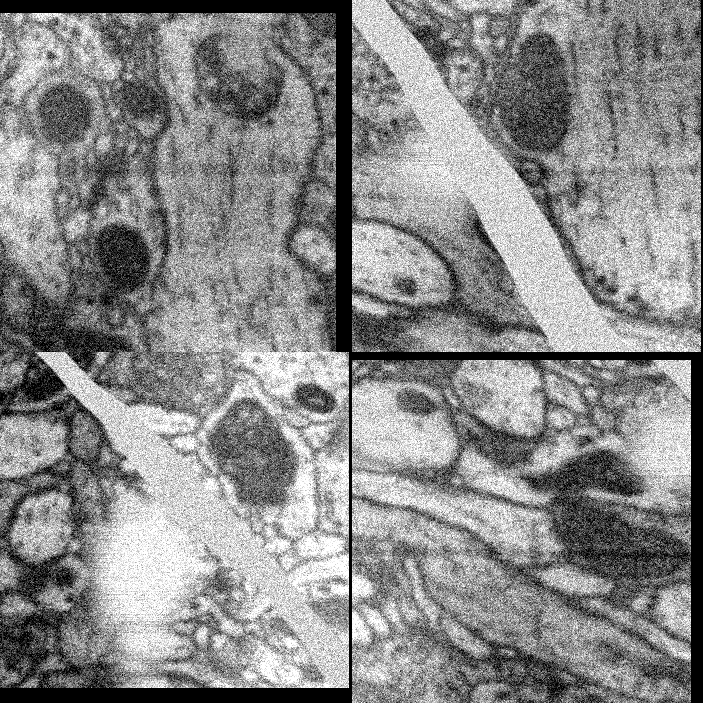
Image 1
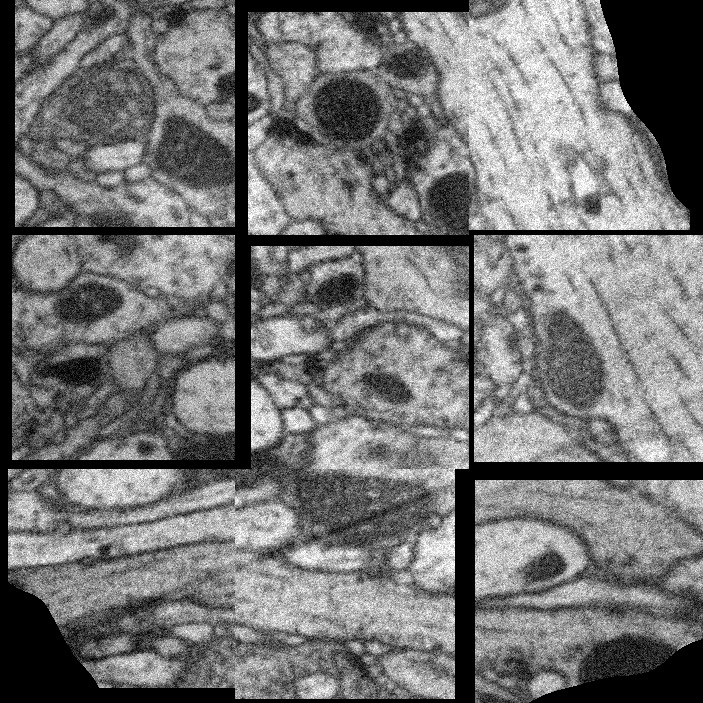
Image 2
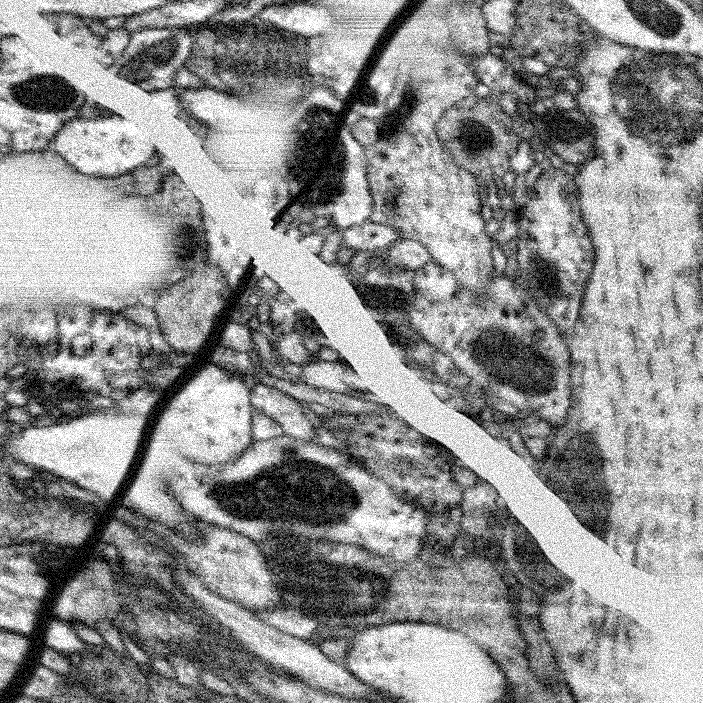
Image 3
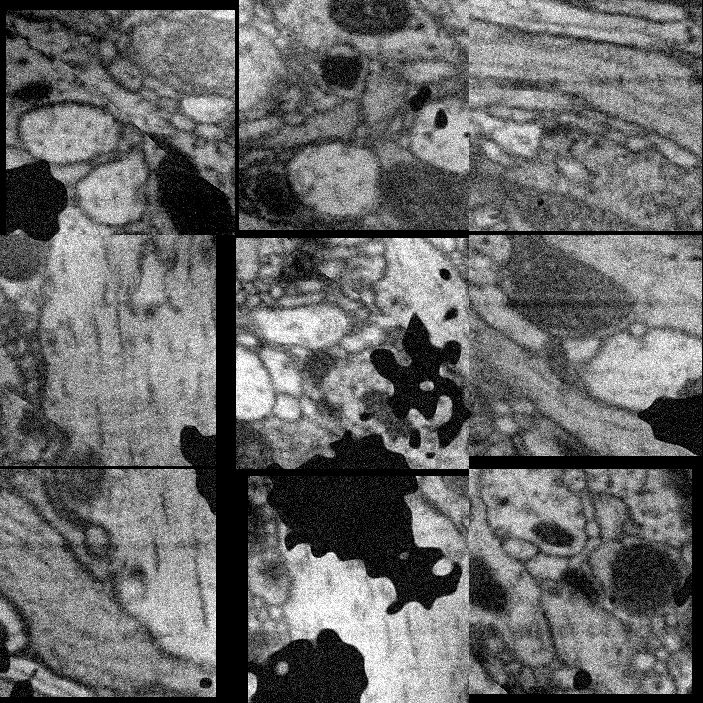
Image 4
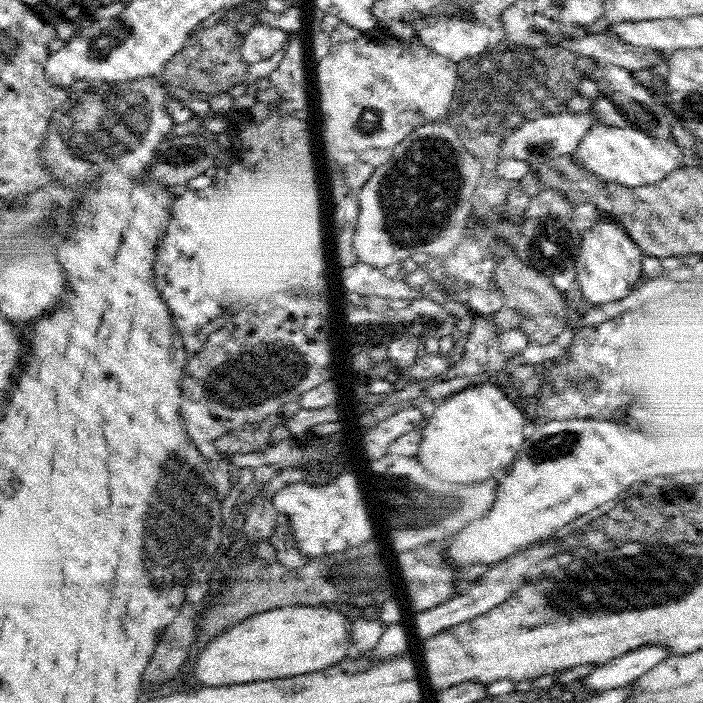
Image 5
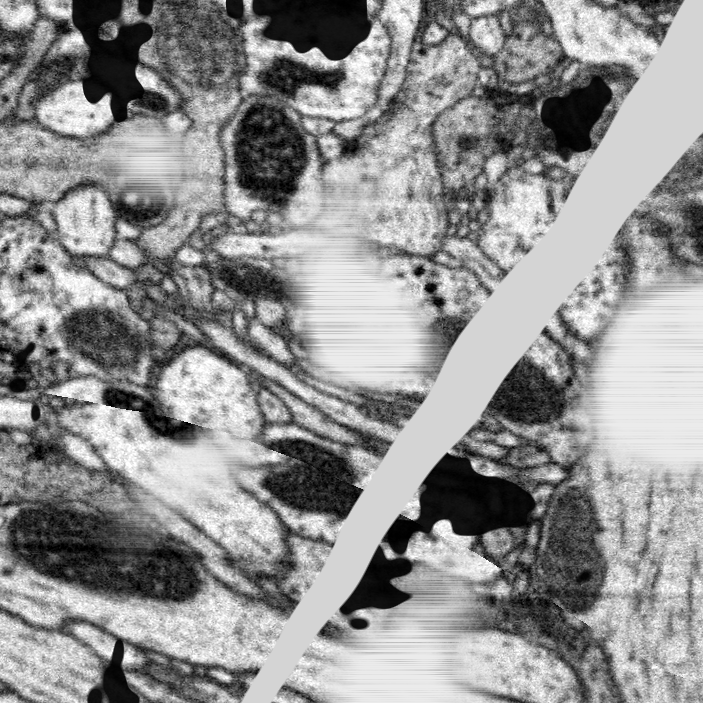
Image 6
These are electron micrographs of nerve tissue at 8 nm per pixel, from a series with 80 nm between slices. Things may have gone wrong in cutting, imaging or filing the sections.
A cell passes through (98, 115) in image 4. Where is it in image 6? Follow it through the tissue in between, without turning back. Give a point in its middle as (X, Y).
(82, 109)

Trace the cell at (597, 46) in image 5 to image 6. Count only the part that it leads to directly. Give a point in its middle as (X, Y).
(61, 8)

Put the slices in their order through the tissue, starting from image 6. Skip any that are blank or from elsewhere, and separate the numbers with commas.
6, 5, 3, 1, 2, 4

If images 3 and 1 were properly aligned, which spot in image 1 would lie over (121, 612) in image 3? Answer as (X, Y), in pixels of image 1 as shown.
(421, 610)

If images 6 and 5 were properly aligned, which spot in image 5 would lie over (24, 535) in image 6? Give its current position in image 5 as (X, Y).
(695, 572)

